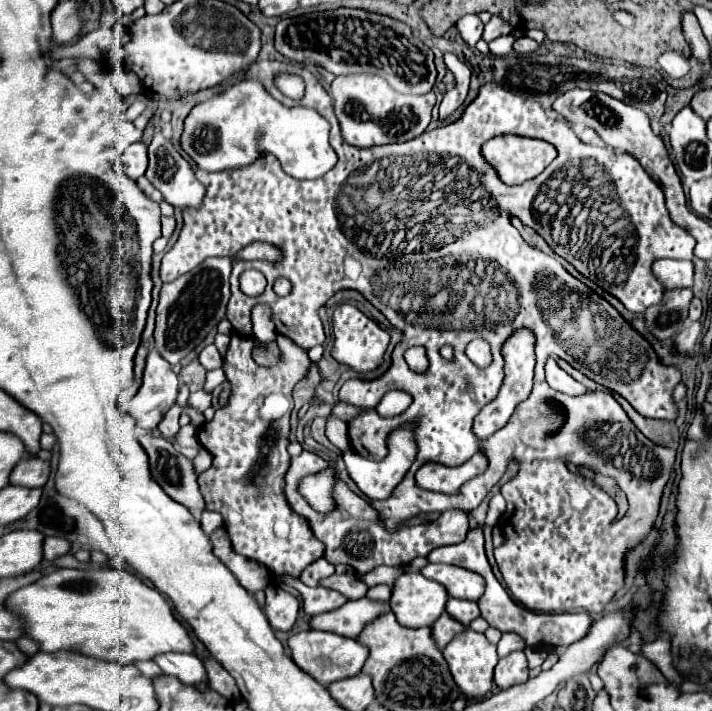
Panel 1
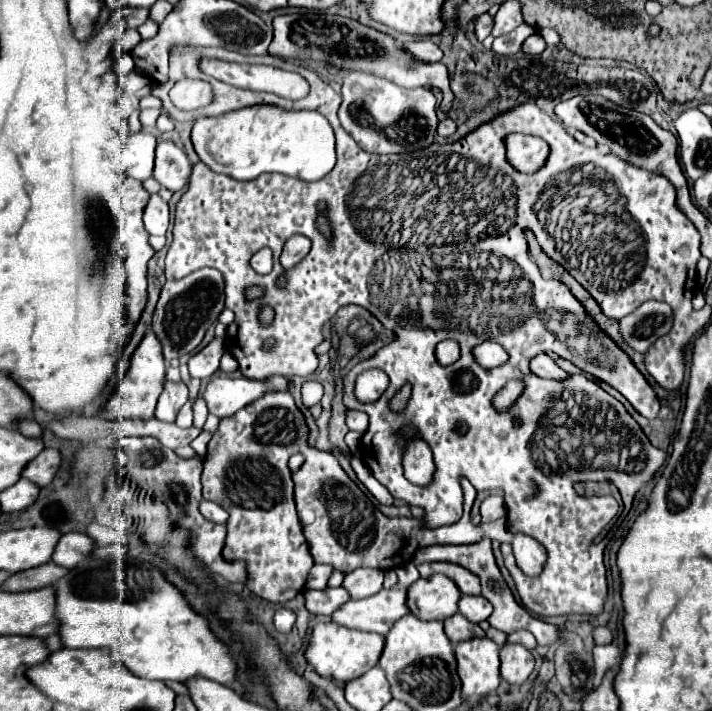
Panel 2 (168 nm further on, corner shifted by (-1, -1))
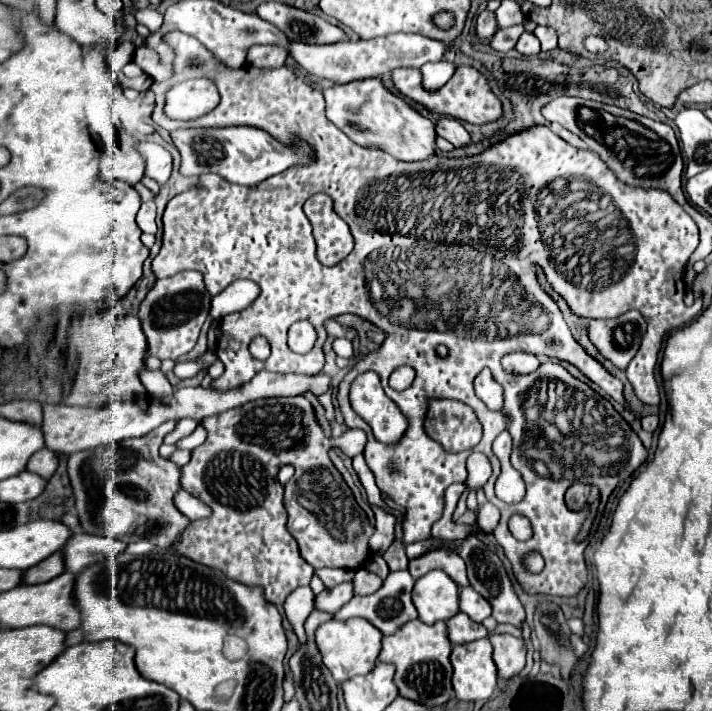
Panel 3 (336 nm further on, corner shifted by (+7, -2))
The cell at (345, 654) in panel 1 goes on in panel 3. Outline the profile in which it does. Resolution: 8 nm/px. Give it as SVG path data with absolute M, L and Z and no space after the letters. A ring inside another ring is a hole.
M332 618L324 624L320 624L318 630L316 630L316 644L318 644L318 650L322 652L324 664L332 672L334 680L340 682L340 684L344 680L354 678L354 676L368 674L376 666L378 654L380 654L380 648L382 648L380 642L382 642L382 632L378 628L374 628L364 618L350 618L350 620L344 620L344 622Z

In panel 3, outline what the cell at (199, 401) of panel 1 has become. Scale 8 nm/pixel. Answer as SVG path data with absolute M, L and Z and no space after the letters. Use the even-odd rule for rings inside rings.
M174 420L164 422L156 430L148 432L142 438L122 440L112 446L100 446L94 450L74 452L68 458L68 476L76 498L76 512L80 518L82 532L96 534L96 514L104 510L108 494L106 486L116 486L126 498L134 502L134 512L146 522L140 526L140 538L150 540L152 544L172 550L178 540L184 524L188 522L172 504L174 492L180 490L180 468L166 458L160 458L158 448L164 436L174 428Z

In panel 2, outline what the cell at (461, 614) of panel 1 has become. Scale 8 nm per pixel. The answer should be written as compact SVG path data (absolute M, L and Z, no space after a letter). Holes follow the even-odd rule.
M462 595L458 601L458 609L466 619L470 619L474 623L488 619L488 615L492 613L492 605L482 595L476 595L476 597Z

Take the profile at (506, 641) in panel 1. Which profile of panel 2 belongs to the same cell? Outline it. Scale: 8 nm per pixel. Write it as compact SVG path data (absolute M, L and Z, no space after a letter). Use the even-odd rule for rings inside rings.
M514 631L514 633L508 635L506 643L522 643L528 651L534 651L536 645L538 645L536 639L534 639L534 635L530 631Z

